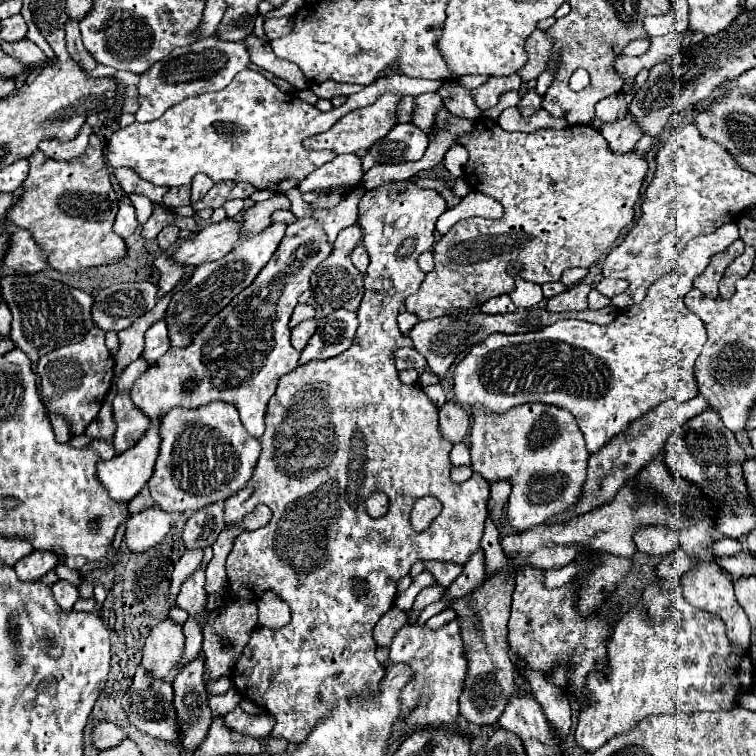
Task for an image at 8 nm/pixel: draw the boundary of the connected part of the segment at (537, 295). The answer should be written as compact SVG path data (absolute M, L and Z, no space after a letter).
M519 280L515 286L517 288L509 296L511 296L511 300L515 302L517 308L531 308L531 306L537 306L543 300L541 286L529 284L525 280Z

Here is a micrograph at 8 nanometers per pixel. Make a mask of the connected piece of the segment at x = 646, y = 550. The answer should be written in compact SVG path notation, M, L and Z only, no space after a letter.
M643 526L633 534L639 552L649 556L667 556L679 546L677 534L669 526Z

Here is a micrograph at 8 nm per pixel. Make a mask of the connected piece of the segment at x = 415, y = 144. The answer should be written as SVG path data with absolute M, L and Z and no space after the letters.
M397 124L385 140L373 144L369 152L379 164L397 164L397 162L411 162L421 160L427 150L427 134L417 128L415 124Z

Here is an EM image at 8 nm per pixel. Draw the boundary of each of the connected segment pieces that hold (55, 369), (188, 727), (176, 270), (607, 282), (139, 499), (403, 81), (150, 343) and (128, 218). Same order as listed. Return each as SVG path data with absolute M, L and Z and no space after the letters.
M101 328L89 330L81 342L57 348L39 360L43 396L51 412L61 414L71 422L71 430L75 436L83 434L85 428L95 420L103 398L113 384L113 368L115 360L109 348L105 346L105 332Z
M205 656L187 662L173 680L175 710L183 734L183 746L193 752L207 736L211 724L211 708L207 704Z
M166 253L161 254L159 258L155 258L153 264L155 264L155 268L160 272L159 292L157 292L157 296L161 298L161 296L169 294L177 286L177 282L183 276L184 269Z
M603 278L599 284L597 284L597 290L609 298L625 292L625 288L629 286L627 280L617 280L617 278Z
M145 486L145 488L129 502L129 512L135 514L135 512L141 512L141 510L147 510L147 508L151 508L153 504L155 504L155 502L153 502L153 498L151 498L147 486Z
M241 70L233 82L219 92L187 98L153 122L133 122L131 126L113 132L107 144L107 160L113 168L131 168L143 180L157 186L187 186L195 174L203 172L211 176L213 182L249 182L259 190L285 192L297 188L315 168L337 156L333 150L305 150L305 138L327 132L345 114L373 104L381 92L419 96L437 92L441 84L443 82L413 80L409 76L381 78L349 96L343 106L321 112L297 94L281 92L259 72Z
M159 320L145 334L145 352L143 352L143 358L147 358L153 364L167 350L169 350L169 330L167 330L165 320Z
M121 204L115 224L113 224L113 232L119 234L121 238L127 238L135 232L135 228L139 226L137 218L135 218L135 208L131 204Z

